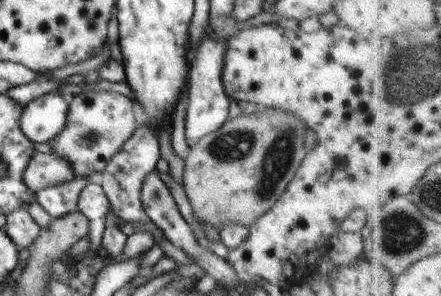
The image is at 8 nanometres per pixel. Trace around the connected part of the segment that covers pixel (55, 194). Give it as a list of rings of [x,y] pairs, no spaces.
[[[77,176],[68,183],[37,191],[36,201],[52,219],[58,219],[78,210],[80,193],[88,184],[89,177]]]

